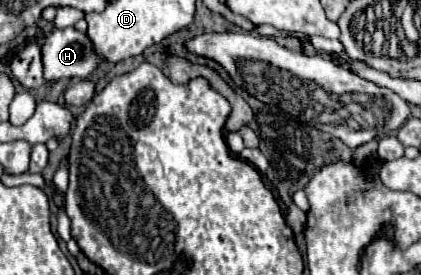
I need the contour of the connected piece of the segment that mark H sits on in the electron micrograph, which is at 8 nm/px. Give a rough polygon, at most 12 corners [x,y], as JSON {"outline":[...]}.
{"outline":[[76,28],[42,42],[46,82],[88,78],[102,62]]}

